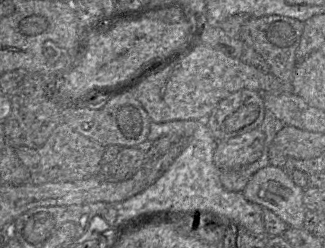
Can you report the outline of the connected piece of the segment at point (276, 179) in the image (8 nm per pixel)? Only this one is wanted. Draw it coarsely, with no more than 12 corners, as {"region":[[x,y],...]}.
{"region":[[268,165],[242,193],[303,228],[304,188],[283,167]]}

